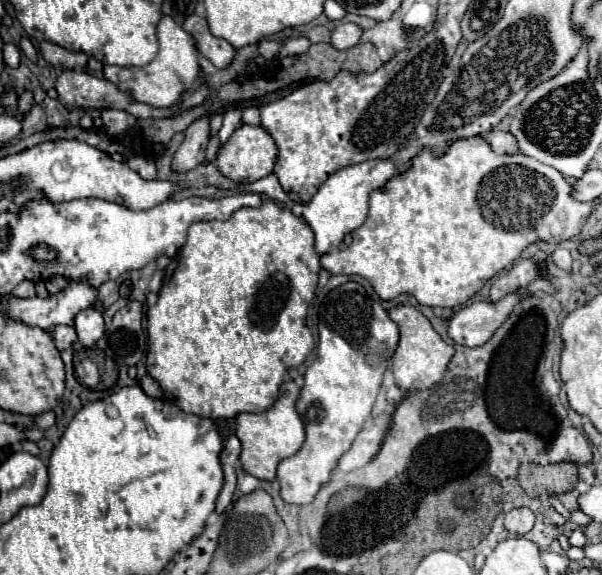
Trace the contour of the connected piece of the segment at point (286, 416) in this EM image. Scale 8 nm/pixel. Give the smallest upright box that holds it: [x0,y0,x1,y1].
[236,382,306,480]

